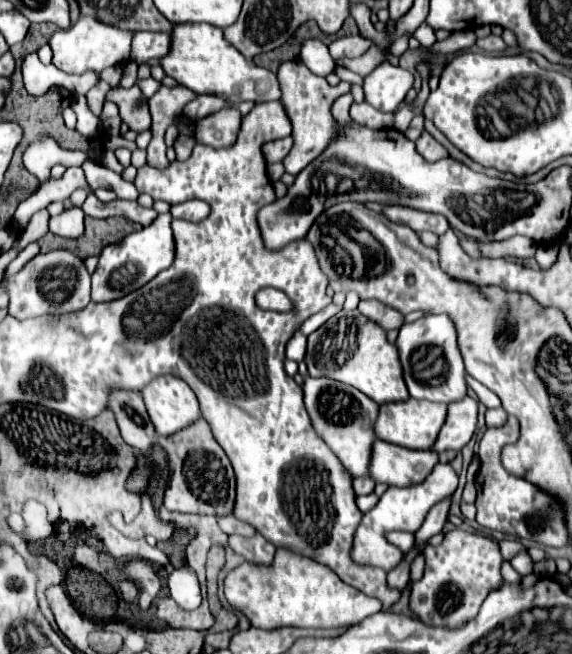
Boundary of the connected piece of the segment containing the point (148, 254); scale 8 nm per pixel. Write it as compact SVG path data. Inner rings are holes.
M158 215L148 227L142 227L136 233L130 233L130 237L124 237L122 241L108 245L98 259L98 267L92 273L92 301L112 301L116 297L124 297L130 291L146 285L152 281L160 271L172 265L174 261L174 237L170 229L172 215Z

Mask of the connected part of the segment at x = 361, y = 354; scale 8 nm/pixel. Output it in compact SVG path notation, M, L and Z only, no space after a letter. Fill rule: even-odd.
M340 311L310 333L304 361L312 377L330 377L348 383L366 393L378 405L408 399L398 347L388 343L386 331L378 323L366 319L360 311Z

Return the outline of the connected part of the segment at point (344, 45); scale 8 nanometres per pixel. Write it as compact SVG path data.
M360 33L358 35L350 35L350 37L342 37L342 39L336 39L332 45L330 45L330 55L334 57L334 61L338 59L344 59L344 57L360 57L362 53L366 53L374 43L366 37L362 37Z

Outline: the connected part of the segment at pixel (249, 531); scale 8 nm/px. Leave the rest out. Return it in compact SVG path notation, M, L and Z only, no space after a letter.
M234 515L218 517L218 525L220 525L220 529L224 529L226 533L238 533L238 535L244 535L244 537L252 537L252 535L256 533L256 529L254 529L252 525L248 525L246 521L236 519Z

